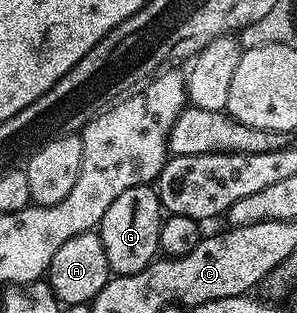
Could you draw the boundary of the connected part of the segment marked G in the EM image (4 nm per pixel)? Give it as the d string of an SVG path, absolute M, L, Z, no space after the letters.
M150 184L135 185L125 191L125 195L117 195L117 199L109 203L109 211L105 211L97 226L97 234L103 245L110 272L121 277L133 275L140 273L156 260L160 252L160 224L159 194Z

